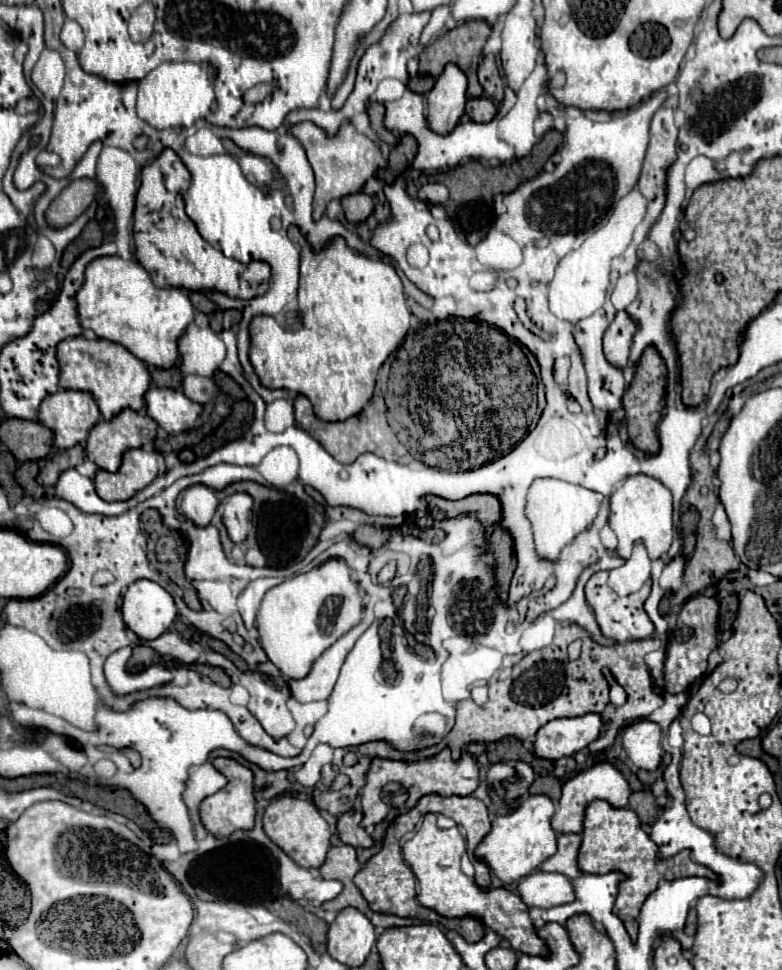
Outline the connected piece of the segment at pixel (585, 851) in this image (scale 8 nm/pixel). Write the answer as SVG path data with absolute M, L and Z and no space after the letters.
M596 799L586 807L582 845L578 849L578 867L586 873L622 871L626 875L614 903L614 913L622 917L632 939L636 939L636 933L638 933L640 907L646 901L646 897L658 887L660 879L672 881L688 875L712 877L712 871L708 871L704 865L698 865L690 859L690 851L680 851L670 859L660 859L656 843L642 831L636 813L626 807L612 807L608 801L602 801L602 799Z

